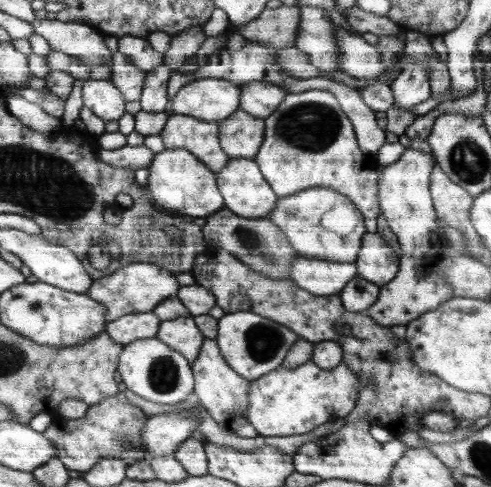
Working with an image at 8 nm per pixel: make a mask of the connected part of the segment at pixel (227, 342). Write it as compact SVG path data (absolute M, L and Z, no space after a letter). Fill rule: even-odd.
M240 311L223 315L218 320L216 342L226 362L238 374L249 381L265 377L274 372L285 361L286 354L299 341L299 336L290 327L275 319L255 314L254 311Z

